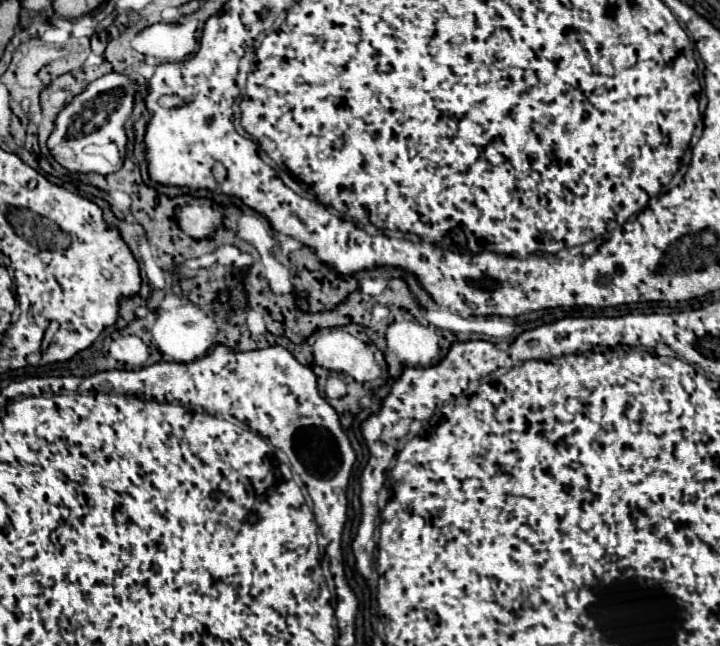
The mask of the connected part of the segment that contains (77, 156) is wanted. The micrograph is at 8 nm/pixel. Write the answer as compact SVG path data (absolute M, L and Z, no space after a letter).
M109 72L77 94L57 116L55 130L49 136L49 150L55 160L73 172L111 174L123 166L127 154L125 120L133 112L137 96L137 82L127 74Z

